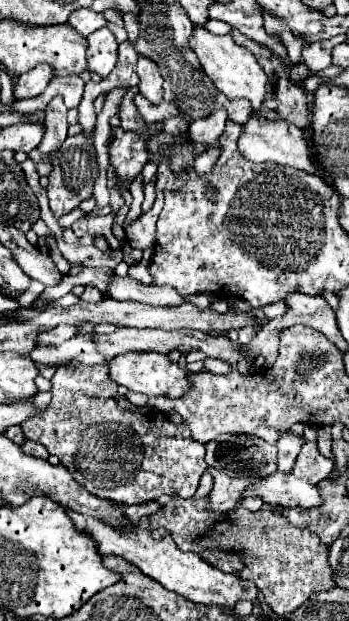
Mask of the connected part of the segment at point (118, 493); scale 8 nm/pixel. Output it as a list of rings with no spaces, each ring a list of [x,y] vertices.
[[[67,362],[67,364],[57,366],[55,376],[51,378],[51,382],[53,382],[53,390],[51,390],[53,400],[51,400],[51,404],[47,406],[47,410],[45,410],[41,416],[23,422],[21,428],[25,430],[25,438],[35,440],[35,442],[41,442],[41,444],[49,450],[49,454],[59,456],[61,464],[71,472],[71,476],[73,476],[85,490],[89,490],[89,492],[91,492],[93,496],[97,496],[97,498],[117,500],[117,502],[125,502],[125,504],[137,504],[137,502],[141,504],[141,502],[157,500],[157,498],[163,496],[163,494],[177,494],[177,496],[181,496],[181,498],[191,498],[191,496],[195,494],[195,490],[197,490],[197,486],[199,486],[199,478],[201,478],[201,474],[203,474],[205,468],[207,468],[207,464],[205,464],[205,446],[199,444],[199,442],[195,442],[195,440],[191,438],[191,432],[189,432],[189,428],[187,428],[185,424],[183,424],[181,428],[175,428],[175,424],[173,424],[163,412],[153,410],[153,408],[149,408],[149,406],[143,406],[143,408],[141,408],[141,406],[135,406],[135,404],[131,404],[125,396],[119,396],[119,392],[117,392],[117,382],[113,382],[113,380],[109,378],[107,366],[85,366],[85,364],[81,364],[81,362]]]

